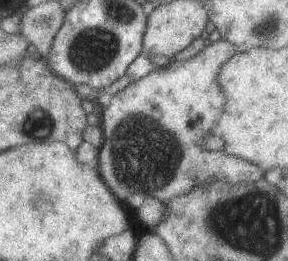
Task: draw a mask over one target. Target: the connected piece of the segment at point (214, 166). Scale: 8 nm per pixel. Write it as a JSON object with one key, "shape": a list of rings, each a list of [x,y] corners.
{"shape":[[[226,40],[215,41],[210,45],[207,45],[207,47],[205,46],[201,53],[195,55],[193,59],[187,61],[171,60],[167,67],[156,67],[151,73],[145,75],[145,77],[138,77],[136,81],[133,80],[133,83],[127,85],[123,91],[119,91],[116,95],[112,96],[110,105],[107,108],[98,109],[104,138],[103,146],[99,150],[99,173],[101,173],[101,177],[105,179],[105,183],[109,185],[109,189],[113,191],[113,194],[119,198],[121,202],[124,204],[128,203],[131,207],[139,209],[147,197],[155,197],[155,199],[159,199],[162,203],[167,204],[173,197],[185,195],[185,193],[189,193],[191,189],[195,189],[195,187],[199,187],[199,185],[203,185],[203,183],[227,181],[227,183],[233,184],[249,184],[250,182],[257,182],[259,179],[265,177],[263,169],[257,168],[257,165],[250,163],[250,161],[242,160],[237,156],[227,155],[227,153],[224,152],[207,151],[207,149],[201,145],[201,137],[210,134],[209,131],[215,127],[215,123],[219,121],[219,117],[221,117],[221,113],[223,113],[225,95],[221,93],[221,87],[217,85],[217,73],[219,73],[221,65],[223,65],[225,61],[229,61],[229,57],[233,57],[235,47],[236,45],[233,45],[233,43],[229,43],[229,41]]]}

